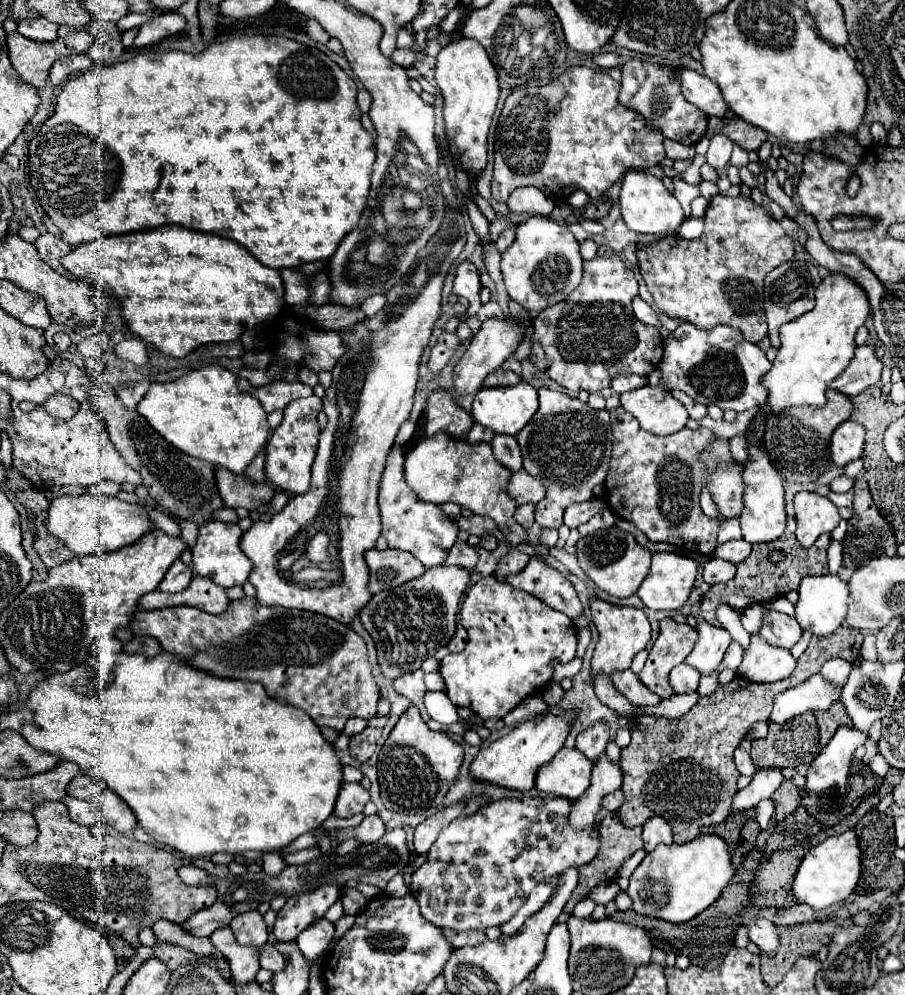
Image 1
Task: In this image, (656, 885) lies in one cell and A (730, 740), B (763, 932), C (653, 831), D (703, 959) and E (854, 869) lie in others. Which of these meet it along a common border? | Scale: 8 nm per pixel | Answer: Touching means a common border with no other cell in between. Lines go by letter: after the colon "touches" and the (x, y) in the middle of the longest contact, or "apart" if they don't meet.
A: touches (686, 842)
B: apart
C: touches (659, 844)
D: touches (685, 920)
E: apart

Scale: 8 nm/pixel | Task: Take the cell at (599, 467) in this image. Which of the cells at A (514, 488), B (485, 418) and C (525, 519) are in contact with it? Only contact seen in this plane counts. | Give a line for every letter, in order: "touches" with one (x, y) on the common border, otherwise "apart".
A: touches (541, 483)
B: touches (534, 413)
C: touches (533, 513)

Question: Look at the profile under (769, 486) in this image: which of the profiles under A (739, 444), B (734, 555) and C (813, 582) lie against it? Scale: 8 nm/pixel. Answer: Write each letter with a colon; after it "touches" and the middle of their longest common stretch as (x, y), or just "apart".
A: touches (748, 451)
B: touches (746, 540)
C: apart

